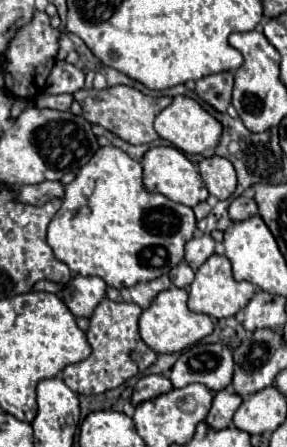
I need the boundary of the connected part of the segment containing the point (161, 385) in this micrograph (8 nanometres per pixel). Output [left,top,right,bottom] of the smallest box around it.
[131,374,173,406]

